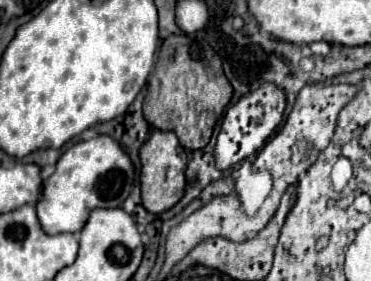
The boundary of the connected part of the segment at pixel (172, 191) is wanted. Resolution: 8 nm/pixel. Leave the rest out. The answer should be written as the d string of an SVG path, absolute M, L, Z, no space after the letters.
M151 129L149 139L141 145L139 149L141 157L141 199L143 207L149 213L163 213L171 209L185 193L185 167L187 167L187 153L179 145L179 139L173 131L161 131L161 129Z

